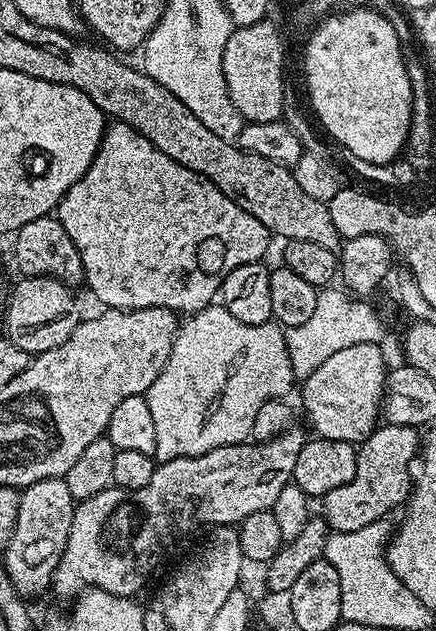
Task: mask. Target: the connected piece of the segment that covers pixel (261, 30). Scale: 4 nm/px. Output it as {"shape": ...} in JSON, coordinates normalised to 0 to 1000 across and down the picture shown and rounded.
{"shape":[[[603,30],[576,40],[548,40],[534,55],[514,68],[514,132],[532,157],[532,170],[550,176],[557,193],[615,195],[649,184],[647,165],[656,160],[656,128],[647,114],[656,109],[656,78],[647,73],[647,52],[619,35]]]}

